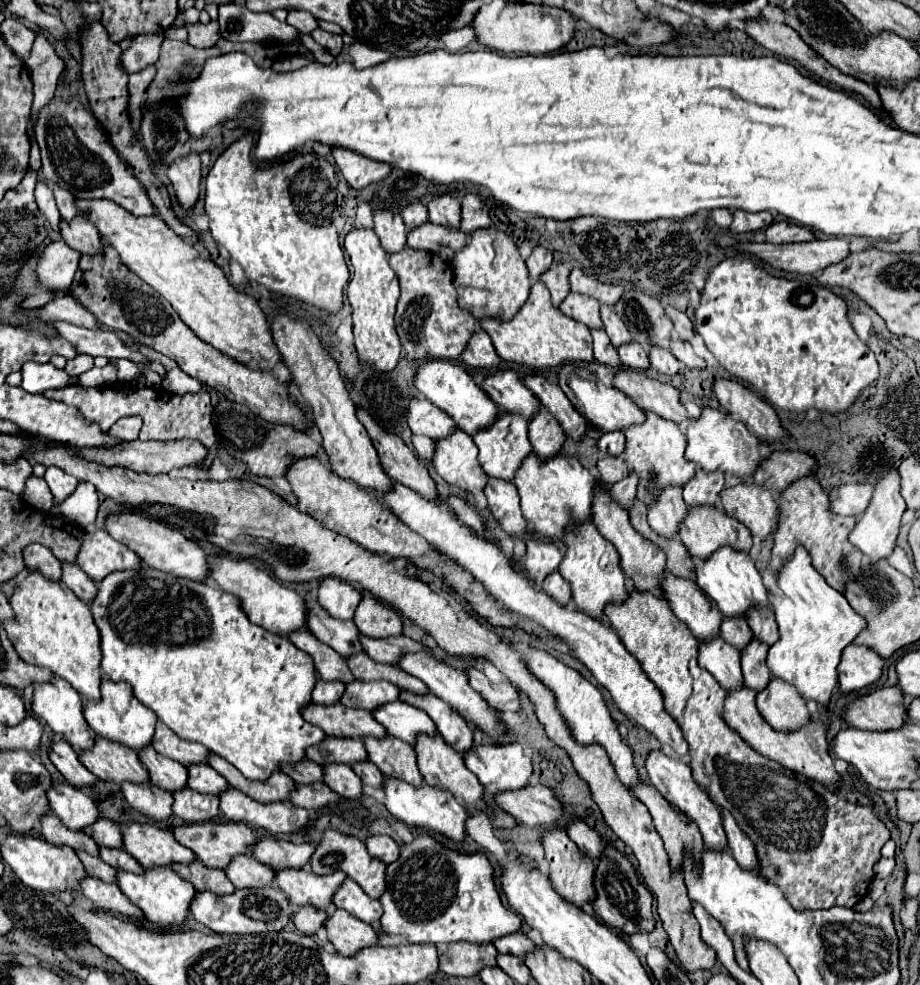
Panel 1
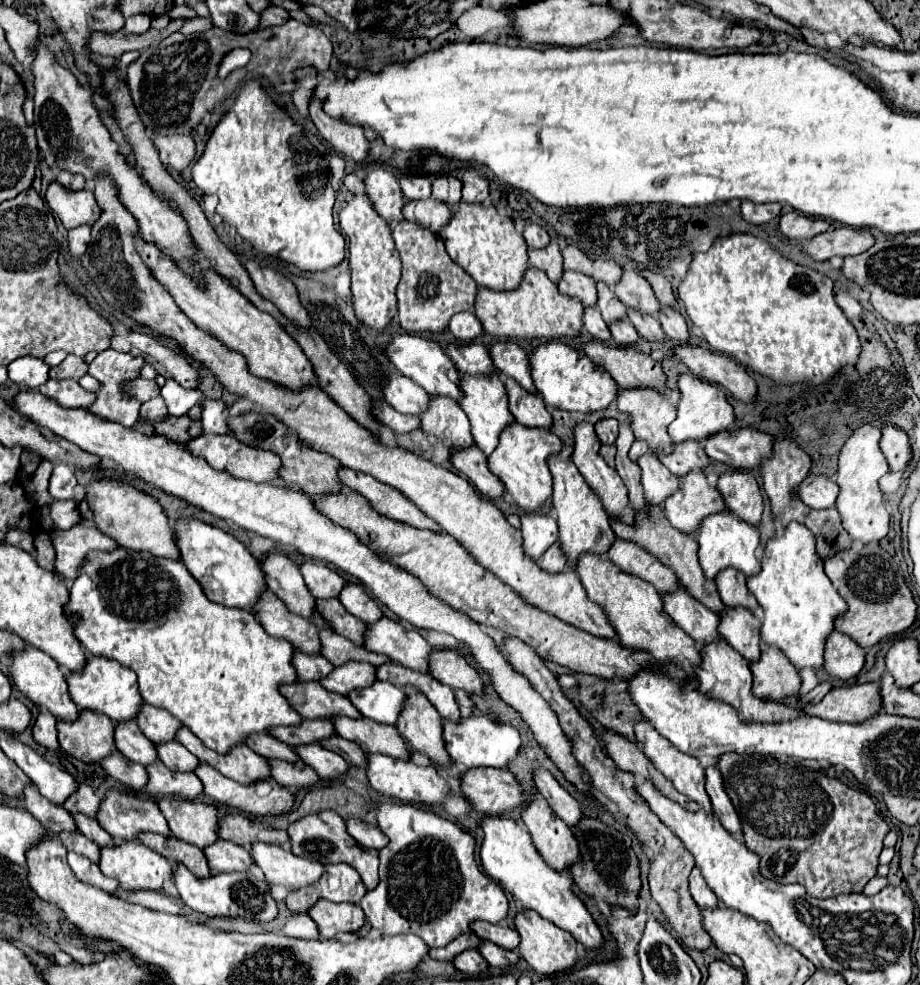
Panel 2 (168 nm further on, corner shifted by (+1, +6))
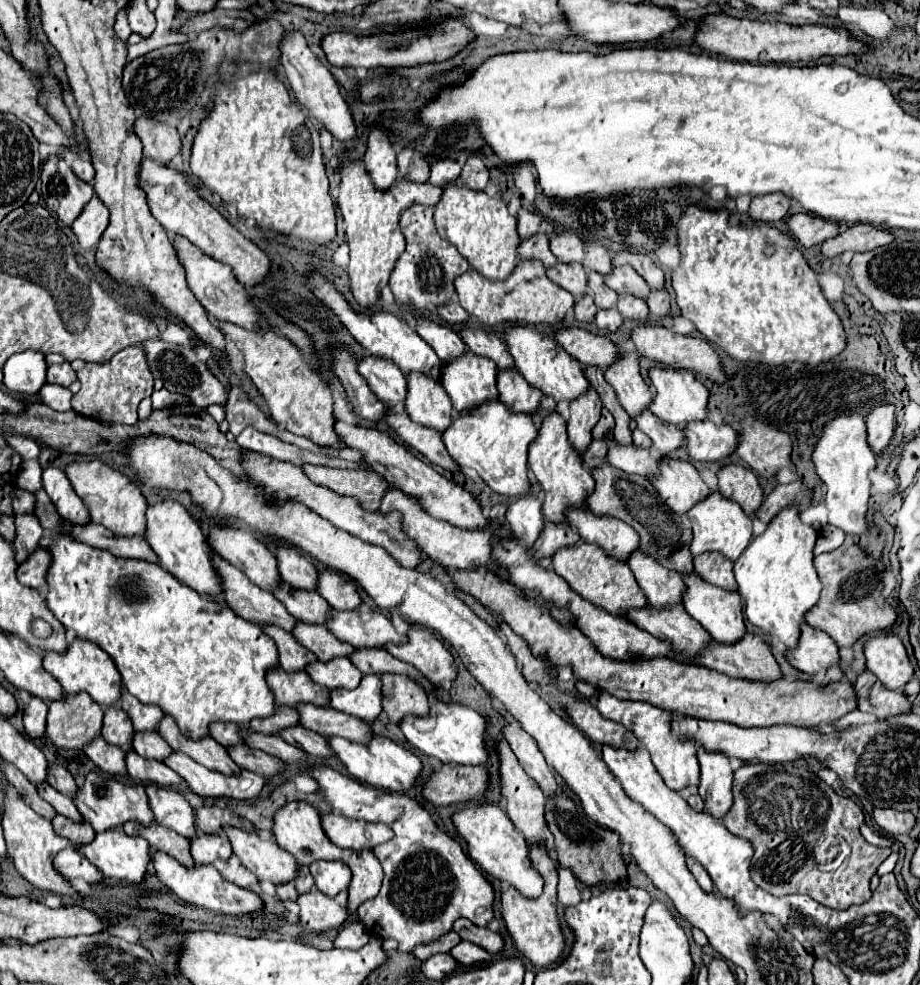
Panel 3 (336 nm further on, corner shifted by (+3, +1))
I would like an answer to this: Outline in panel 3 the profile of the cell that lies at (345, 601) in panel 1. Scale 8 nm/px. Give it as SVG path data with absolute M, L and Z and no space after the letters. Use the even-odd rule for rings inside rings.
M279 547L273 551L279 561L279 573L287 585L291 585L293 589L317 591L319 571L311 557L289 547Z

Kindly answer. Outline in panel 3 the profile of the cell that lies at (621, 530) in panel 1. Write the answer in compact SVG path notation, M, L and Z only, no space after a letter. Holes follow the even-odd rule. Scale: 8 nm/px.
M597 391L589 393L589 397L579 397L577 401L571 403L571 417L567 421L567 433L569 433L569 441L573 445L573 449L583 455L593 437L591 437L591 429L597 425L601 415L601 401L597 397Z

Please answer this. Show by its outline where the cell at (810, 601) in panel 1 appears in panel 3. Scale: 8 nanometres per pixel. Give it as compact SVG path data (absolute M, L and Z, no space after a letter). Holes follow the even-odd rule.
M787 507L735 561L735 579L739 585L739 595L745 601L747 619L767 635L783 641L789 651L799 645L805 615L819 605L821 599L823 587L813 565L815 541L817 533L799 521L799 509Z

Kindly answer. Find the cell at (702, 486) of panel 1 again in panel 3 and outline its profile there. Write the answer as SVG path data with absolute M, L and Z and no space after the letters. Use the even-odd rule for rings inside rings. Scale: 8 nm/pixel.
M645 411L635 421L637 421L637 427L653 441L653 451L659 459L671 457L673 451L677 451L687 443L685 433L681 429L673 429L673 425L661 421L651 411Z

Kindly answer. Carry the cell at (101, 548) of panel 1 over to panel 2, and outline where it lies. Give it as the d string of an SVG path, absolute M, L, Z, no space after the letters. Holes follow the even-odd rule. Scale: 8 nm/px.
M43 506L37 512L37 522L43 530L51 534L51 542L55 548L55 566L53 570L63 578L63 583L68 589L75 581L75 576L79 574L79 568L85 560L85 554L89 550L103 550L109 552L117 548L117 542L99 532L97 528L81 528L73 526L67 532L59 532L49 516L49 508Z

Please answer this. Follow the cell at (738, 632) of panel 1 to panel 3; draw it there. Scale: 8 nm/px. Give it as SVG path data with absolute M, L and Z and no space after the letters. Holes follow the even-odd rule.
M609 463L597 467L591 471L591 475L595 477L597 485L595 485L595 493L589 497L587 505L589 509L603 517L615 517L627 525L631 525L639 537L641 537L641 553L653 557L655 561L659 561L663 567L677 571L679 575L691 575L693 569L693 557L689 553L691 547L691 529L689 529L689 519L687 517L677 517L677 513L673 513L657 495L653 483L645 477L637 477L637 475L629 475Z

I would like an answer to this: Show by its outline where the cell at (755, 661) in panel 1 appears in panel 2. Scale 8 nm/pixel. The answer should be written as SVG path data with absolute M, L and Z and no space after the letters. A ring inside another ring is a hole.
M723 606L723 612L717 612L719 616L719 632L721 636L745 658L745 660L757 660L761 640L757 636L759 632L759 620L747 610L739 606Z

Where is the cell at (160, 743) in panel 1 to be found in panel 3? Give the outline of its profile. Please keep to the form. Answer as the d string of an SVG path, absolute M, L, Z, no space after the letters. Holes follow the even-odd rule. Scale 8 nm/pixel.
M123 691L121 697L121 707L123 711L131 717L135 731L143 733L143 731L157 731L161 719L165 717L161 709L157 709L155 705L143 705L141 701L137 701L131 693Z

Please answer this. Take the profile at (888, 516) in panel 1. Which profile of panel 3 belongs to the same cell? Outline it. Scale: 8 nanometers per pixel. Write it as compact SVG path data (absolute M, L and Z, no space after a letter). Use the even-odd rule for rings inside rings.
M845 415L829 421L813 451L813 463L817 475L827 485L825 505L829 509L829 525L857 537L869 533L869 525L867 525L867 509L871 497L869 471L877 467L877 457L867 443L865 419L859 415Z

